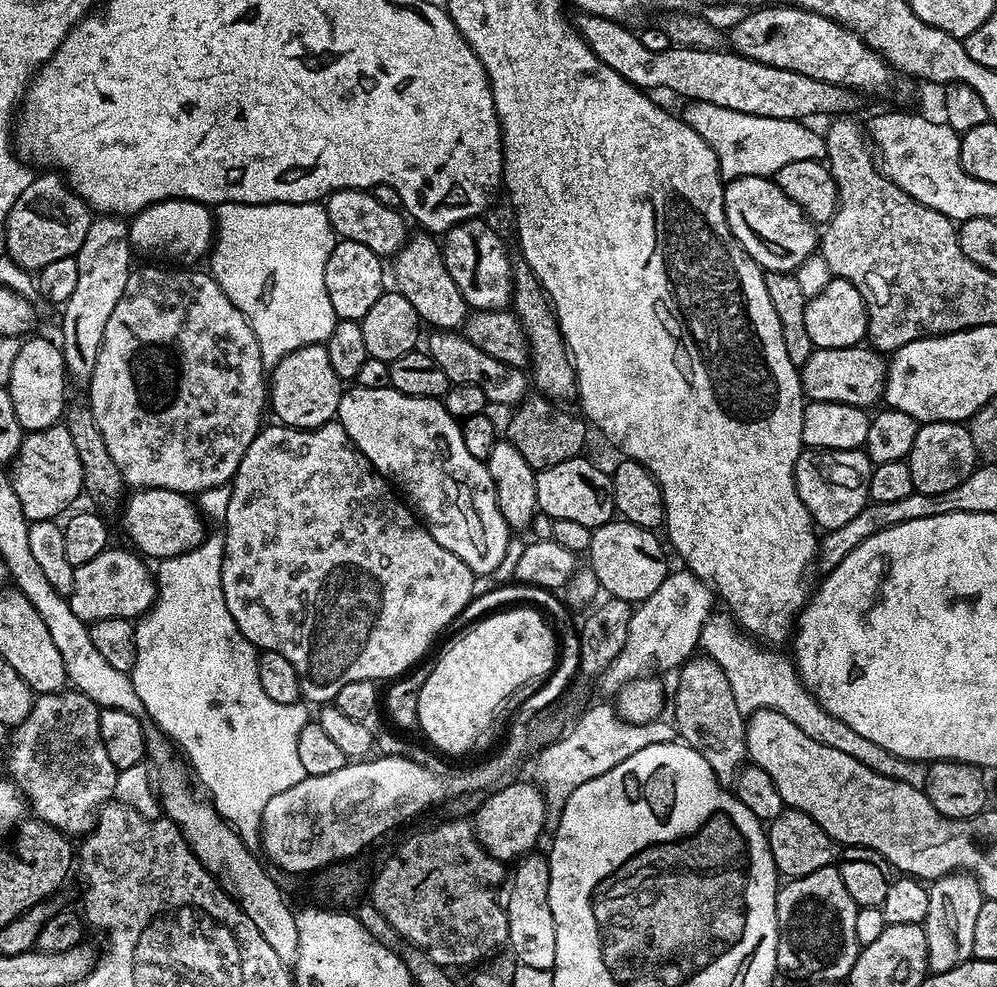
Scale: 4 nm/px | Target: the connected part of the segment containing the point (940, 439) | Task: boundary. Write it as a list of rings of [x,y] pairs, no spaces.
[[[930,422],[920,425],[918,434],[914,434],[914,446],[910,446],[907,461],[910,478],[914,478],[916,491],[922,494],[946,494],[946,490],[954,490],[958,482],[966,482],[966,478],[970,478],[970,474],[978,467],[974,438],[970,438],[970,430],[964,422]]]

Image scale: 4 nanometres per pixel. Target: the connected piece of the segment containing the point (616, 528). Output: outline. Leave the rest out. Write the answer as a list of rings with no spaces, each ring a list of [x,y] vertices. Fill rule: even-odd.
[[[613,518],[610,523],[603,524],[602,526],[598,526],[597,528],[592,529],[592,541],[590,542],[590,546],[588,547],[588,551],[586,553],[586,559],[589,560],[589,562],[587,563],[590,565],[590,569],[592,570],[593,574],[597,576],[599,587],[603,589],[604,592],[608,591],[607,595],[611,597],[611,599],[639,602],[645,600],[646,598],[650,598],[650,594],[654,594],[654,590],[658,590],[658,586],[662,586],[662,582],[665,578],[668,577],[670,565],[668,565],[667,558],[664,557],[665,545],[662,543],[662,540],[662,545],[660,545],[660,540],[658,537],[656,537],[656,535],[657,533],[653,531],[653,529],[643,528],[642,526],[638,526],[637,524],[631,524],[629,520],[625,520],[623,518]]]

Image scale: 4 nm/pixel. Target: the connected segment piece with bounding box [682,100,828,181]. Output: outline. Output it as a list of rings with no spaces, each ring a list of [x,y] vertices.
[[[701,100],[689,103],[687,107],[682,112],[682,119],[708,143],[710,150],[714,150],[725,181],[747,176],[772,178],[778,170],[782,170],[782,166],[790,166],[790,162],[823,161],[827,157],[823,135],[807,128],[809,125],[799,120],[742,114],[738,110],[726,110]]]

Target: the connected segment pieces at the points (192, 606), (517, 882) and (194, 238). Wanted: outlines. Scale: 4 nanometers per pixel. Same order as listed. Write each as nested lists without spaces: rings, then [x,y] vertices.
[[[208,534],[197,548],[155,565],[156,601],[135,621],[136,657],[130,675],[138,698],[142,698],[147,719],[152,719],[149,721],[182,753],[191,775],[195,779],[197,776],[208,791],[207,799],[217,814],[235,830],[247,848],[255,849],[260,844],[260,809],[274,794],[298,786],[305,776],[298,759],[298,734],[310,722],[309,705],[274,702],[262,690],[262,682],[258,680],[258,649],[238,630],[234,614],[226,610],[226,598],[222,594],[223,557],[223,535]]]
[[[536,855],[521,856],[511,865],[502,892],[502,905],[508,914],[507,943],[512,946],[511,955],[521,964],[534,966],[534,970],[551,970],[554,966],[554,914],[550,914],[548,897],[550,870],[547,859]]]
[[[160,200],[143,208],[131,217],[128,225],[128,243],[133,253],[149,256],[152,262],[179,262],[184,266],[196,266],[200,259],[207,257],[212,251],[214,239],[214,212],[207,204],[199,204],[197,200]]]

